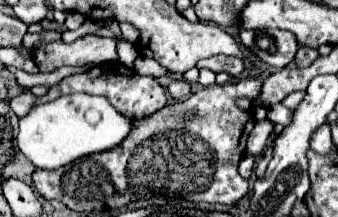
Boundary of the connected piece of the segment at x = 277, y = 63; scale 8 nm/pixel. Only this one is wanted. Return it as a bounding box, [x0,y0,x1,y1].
[240,29,296,69]

